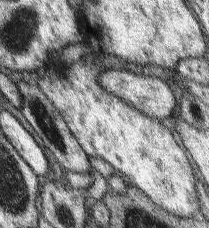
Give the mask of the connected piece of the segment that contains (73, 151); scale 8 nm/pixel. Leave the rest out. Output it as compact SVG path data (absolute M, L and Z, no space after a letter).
M25 80L17 82L16 85L19 88L19 92L21 92L21 98L23 98L21 100L21 113L25 116L27 122L31 124L33 132L37 133L37 136L43 140L45 146L51 150L51 154L57 158L59 164L65 170L84 174L89 173L91 166L89 157L81 148L81 144L77 142L77 138L69 131L67 122L65 122L62 114L53 106L44 92L37 85L30 84Z

